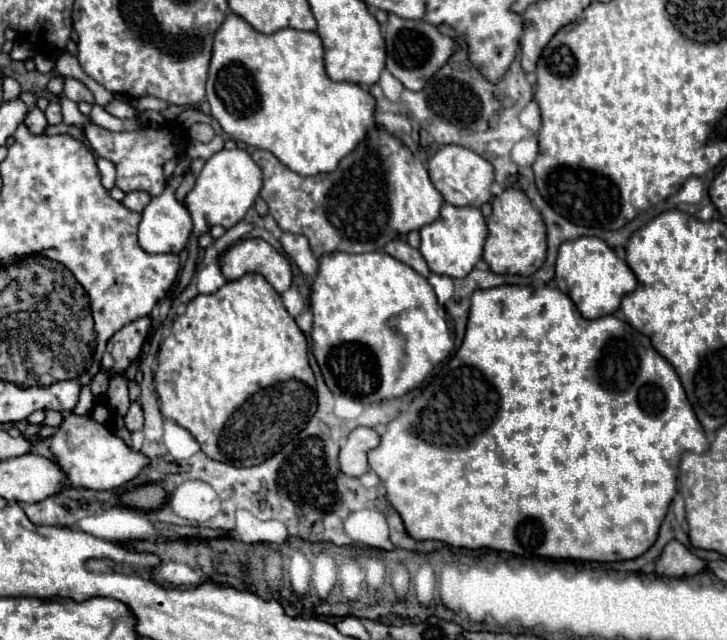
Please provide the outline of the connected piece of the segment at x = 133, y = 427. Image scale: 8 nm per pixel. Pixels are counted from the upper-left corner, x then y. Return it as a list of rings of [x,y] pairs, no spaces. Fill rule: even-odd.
[[[134,401],[134,403],[130,405],[130,409],[128,409],[124,421],[126,421],[126,427],[128,427],[130,431],[138,431],[138,429],[142,429],[142,425],[144,425],[144,411],[142,411],[140,403]]]

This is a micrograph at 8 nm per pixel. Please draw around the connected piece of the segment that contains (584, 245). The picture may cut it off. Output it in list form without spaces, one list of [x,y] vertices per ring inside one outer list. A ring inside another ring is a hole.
[[[578,237],[574,241],[564,241],[558,249],[556,285],[574,301],[586,319],[596,319],[618,311],[622,297],[636,289],[636,277],[606,241],[598,237]]]

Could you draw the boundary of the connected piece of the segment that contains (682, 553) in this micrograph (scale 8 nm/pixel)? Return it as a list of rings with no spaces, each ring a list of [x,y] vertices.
[[[670,541],[664,547],[656,565],[656,573],[666,577],[690,577],[704,569],[708,569],[706,561],[688,551],[688,547],[680,541]]]

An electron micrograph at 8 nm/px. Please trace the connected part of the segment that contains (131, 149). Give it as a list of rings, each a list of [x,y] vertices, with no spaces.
[[[86,125],[84,135],[92,147],[92,151],[114,163],[116,167],[116,187],[122,189],[124,193],[130,191],[146,191],[150,197],[156,197],[164,191],[166,181],[162,173],[162,165],[174,157],[186,147],[186,139],[182,137],[180,127],[140,127],[134,131],[104,131],[102,127],[96,125]]]

